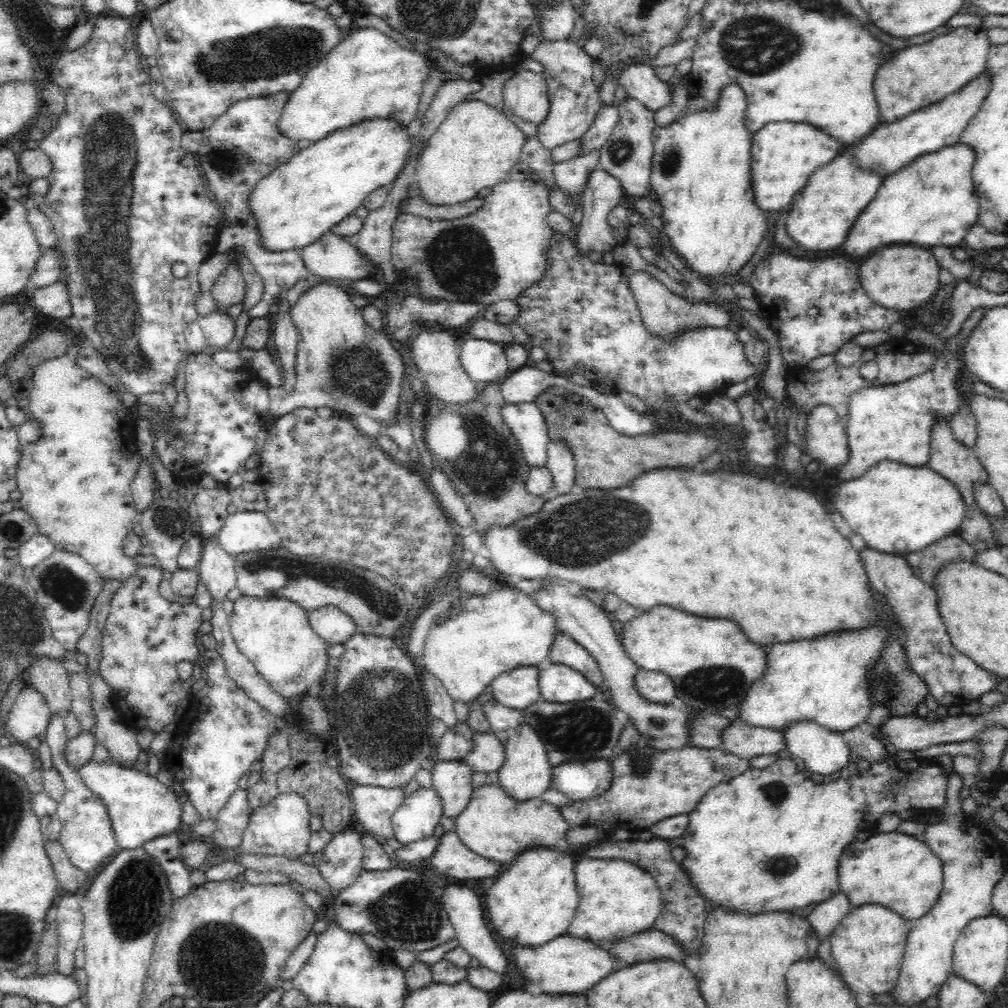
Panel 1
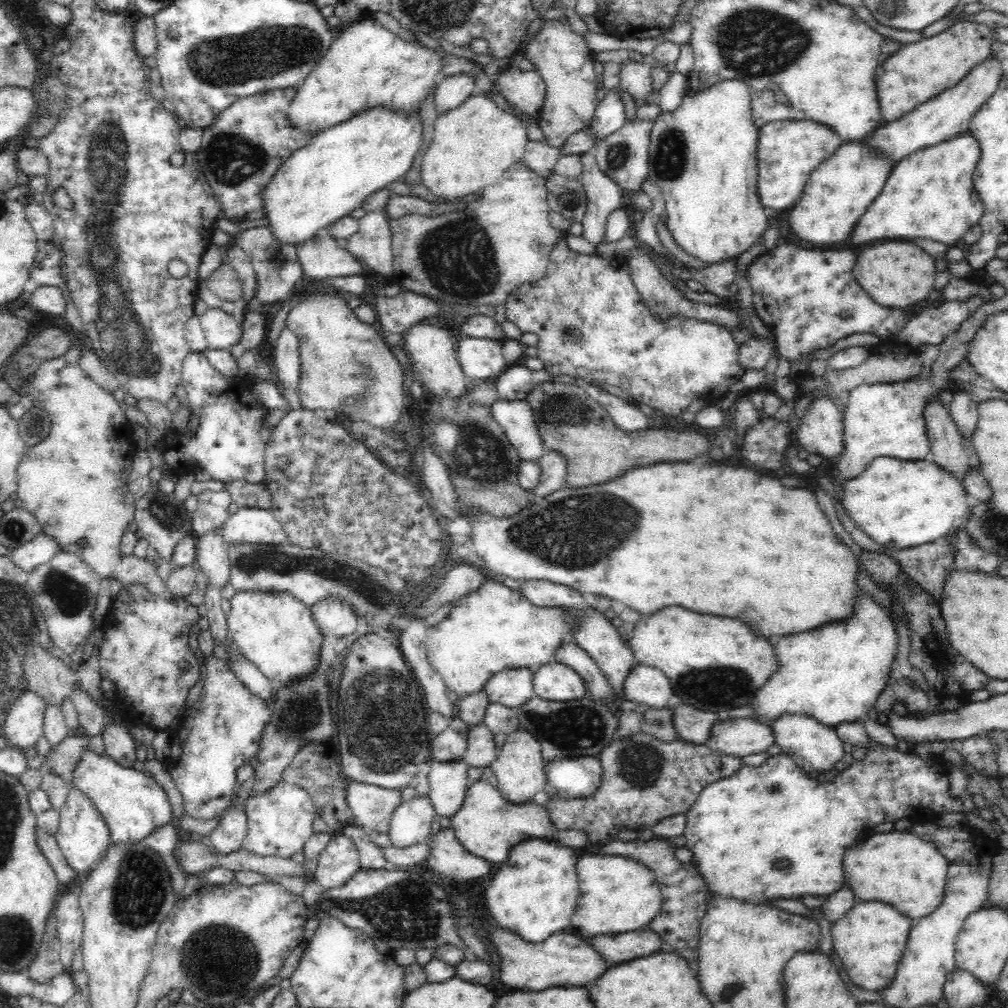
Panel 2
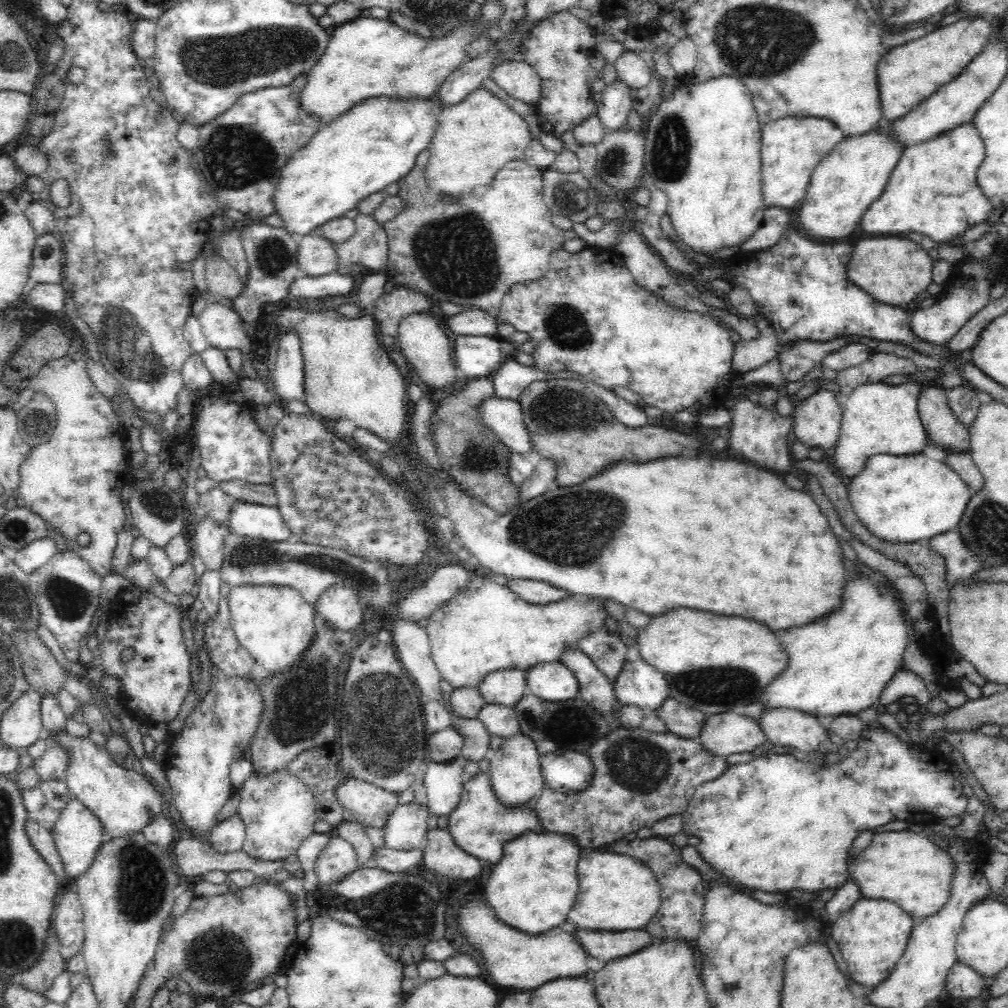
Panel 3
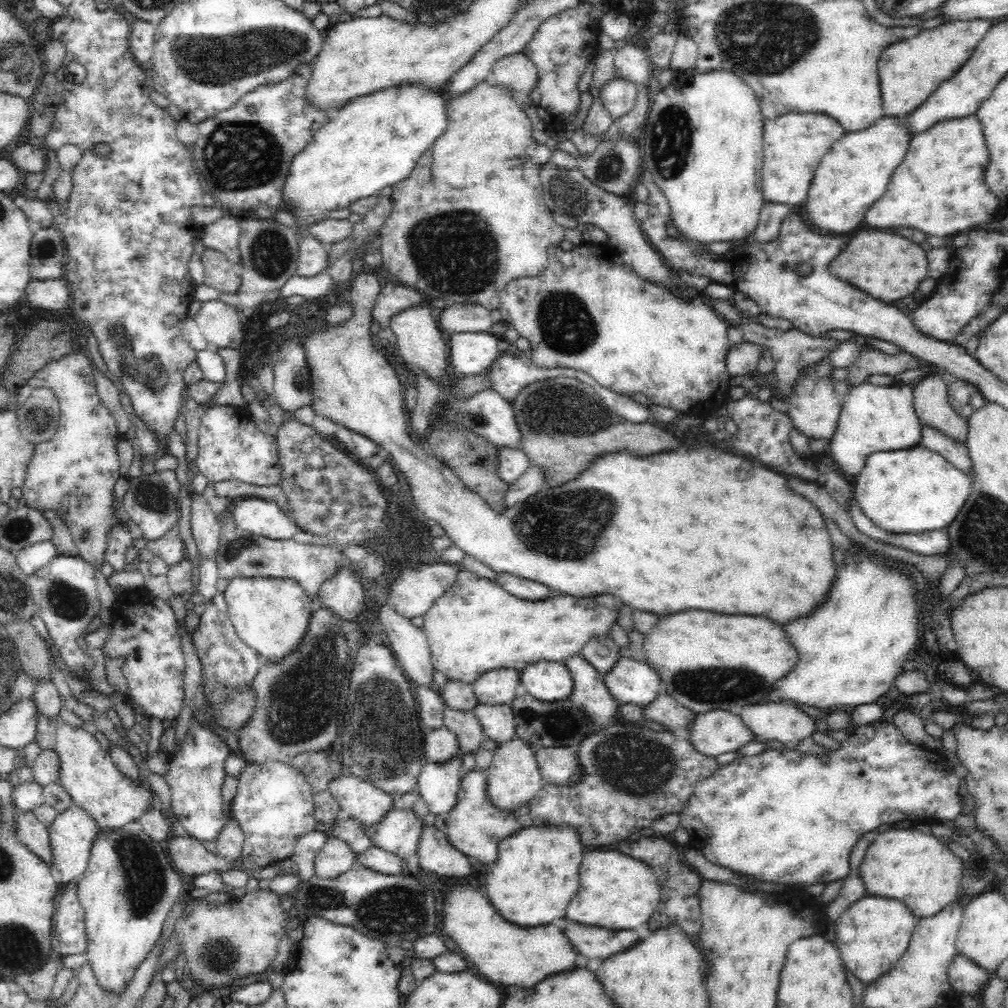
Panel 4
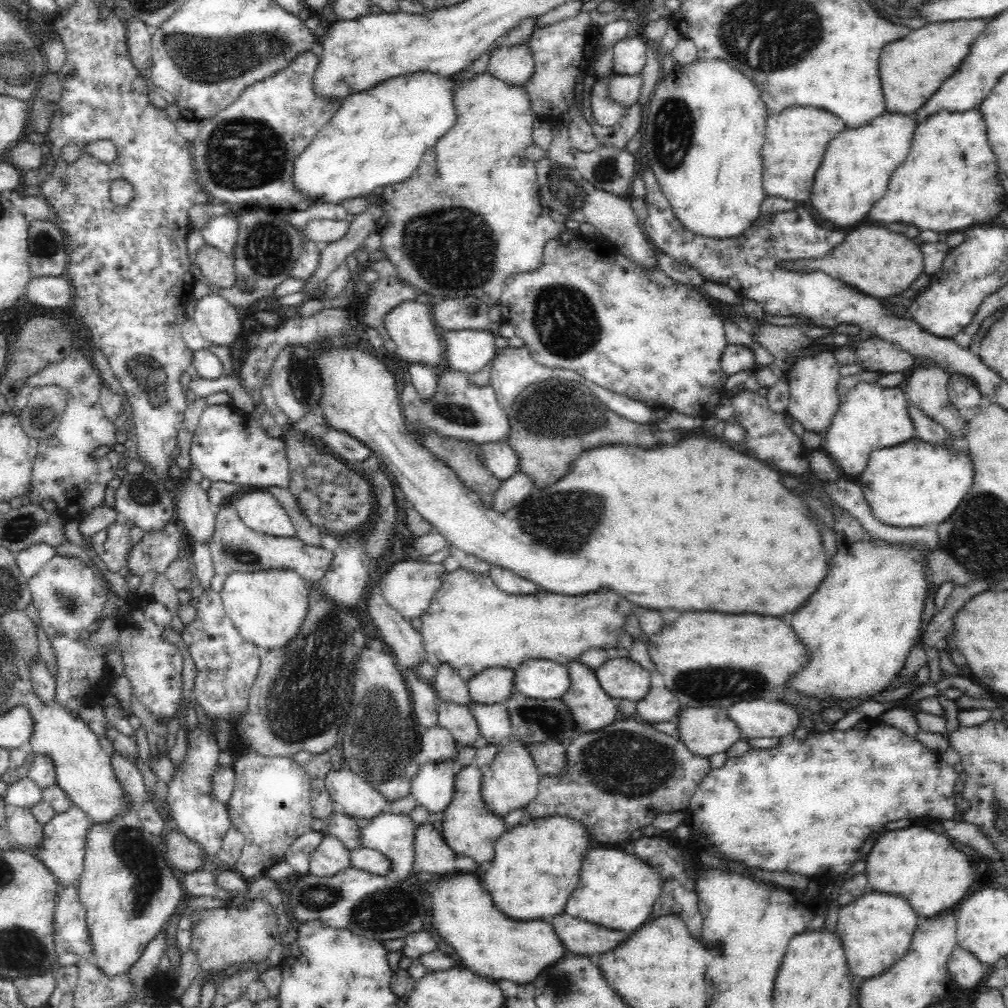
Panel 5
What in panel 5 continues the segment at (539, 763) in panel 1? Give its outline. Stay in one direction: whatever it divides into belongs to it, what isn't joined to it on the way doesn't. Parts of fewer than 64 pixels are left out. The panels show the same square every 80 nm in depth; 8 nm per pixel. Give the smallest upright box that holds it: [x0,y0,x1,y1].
[480,741,541,817]

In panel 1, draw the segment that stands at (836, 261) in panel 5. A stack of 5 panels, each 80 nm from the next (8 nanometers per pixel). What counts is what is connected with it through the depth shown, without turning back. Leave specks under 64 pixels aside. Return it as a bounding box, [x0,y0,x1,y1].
[858,246,938,310]

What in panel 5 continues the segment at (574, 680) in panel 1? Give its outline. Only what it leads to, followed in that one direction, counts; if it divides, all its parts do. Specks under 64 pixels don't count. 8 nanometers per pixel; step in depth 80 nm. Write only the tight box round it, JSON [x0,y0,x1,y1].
[513,658,570,699]

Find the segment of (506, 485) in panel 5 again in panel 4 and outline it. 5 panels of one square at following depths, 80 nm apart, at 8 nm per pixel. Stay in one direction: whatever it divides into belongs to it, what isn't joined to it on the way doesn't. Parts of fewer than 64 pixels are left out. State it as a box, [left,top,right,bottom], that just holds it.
[502,464,544,507]

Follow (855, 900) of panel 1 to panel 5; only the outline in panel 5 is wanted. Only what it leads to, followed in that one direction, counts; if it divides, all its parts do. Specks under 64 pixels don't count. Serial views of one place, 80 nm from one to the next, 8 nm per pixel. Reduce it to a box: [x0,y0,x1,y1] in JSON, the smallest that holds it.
[866,828,978,919]

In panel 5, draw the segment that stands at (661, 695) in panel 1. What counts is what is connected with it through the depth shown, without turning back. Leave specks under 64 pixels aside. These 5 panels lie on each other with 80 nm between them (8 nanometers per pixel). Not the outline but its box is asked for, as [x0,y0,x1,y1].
[595,658,650,700]

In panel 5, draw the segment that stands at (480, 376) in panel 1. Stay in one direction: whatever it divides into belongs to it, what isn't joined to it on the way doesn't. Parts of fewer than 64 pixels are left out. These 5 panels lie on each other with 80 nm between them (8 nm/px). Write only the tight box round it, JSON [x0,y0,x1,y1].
[442,330,498,373]

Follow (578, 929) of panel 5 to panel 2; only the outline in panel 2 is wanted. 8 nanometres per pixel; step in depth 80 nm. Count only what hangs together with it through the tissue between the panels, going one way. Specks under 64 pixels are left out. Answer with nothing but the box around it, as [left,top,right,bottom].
[585,928,661,964]

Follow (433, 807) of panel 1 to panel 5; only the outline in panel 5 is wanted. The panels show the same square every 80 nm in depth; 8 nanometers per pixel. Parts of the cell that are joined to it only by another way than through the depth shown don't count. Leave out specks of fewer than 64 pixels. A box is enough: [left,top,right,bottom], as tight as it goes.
[360,813,416,883]

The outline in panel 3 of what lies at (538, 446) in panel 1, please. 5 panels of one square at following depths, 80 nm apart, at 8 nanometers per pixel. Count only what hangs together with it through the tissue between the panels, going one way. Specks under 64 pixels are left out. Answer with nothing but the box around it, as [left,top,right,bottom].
[476,396,532,454]

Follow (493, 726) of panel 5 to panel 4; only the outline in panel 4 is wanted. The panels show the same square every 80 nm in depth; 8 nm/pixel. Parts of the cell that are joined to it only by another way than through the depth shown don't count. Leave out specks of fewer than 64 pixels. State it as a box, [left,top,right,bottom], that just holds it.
[472,703,515,744]

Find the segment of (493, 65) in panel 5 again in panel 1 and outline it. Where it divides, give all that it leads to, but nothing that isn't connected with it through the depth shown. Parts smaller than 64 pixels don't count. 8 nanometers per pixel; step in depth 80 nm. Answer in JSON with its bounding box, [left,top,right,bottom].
[502,70,548,125]

